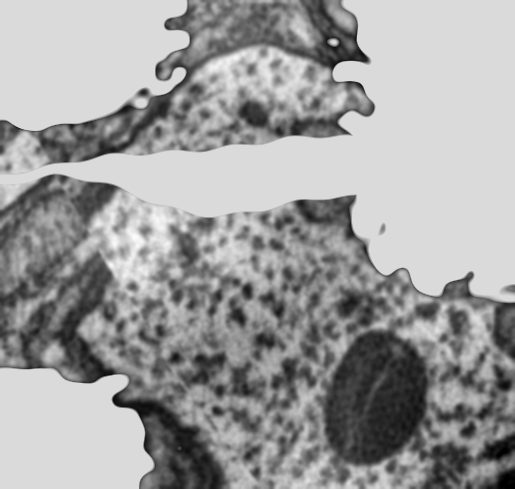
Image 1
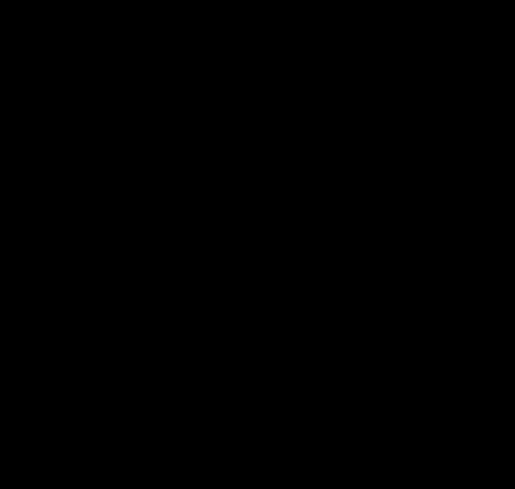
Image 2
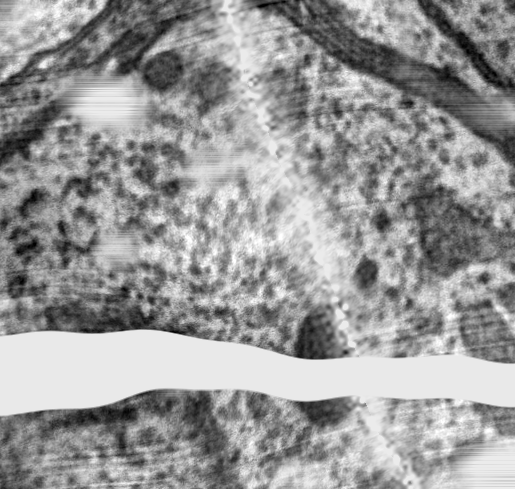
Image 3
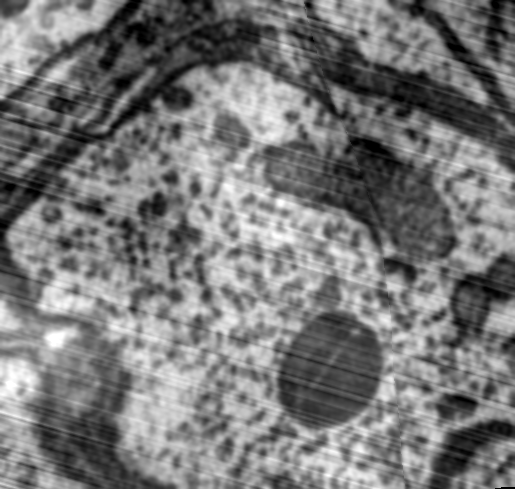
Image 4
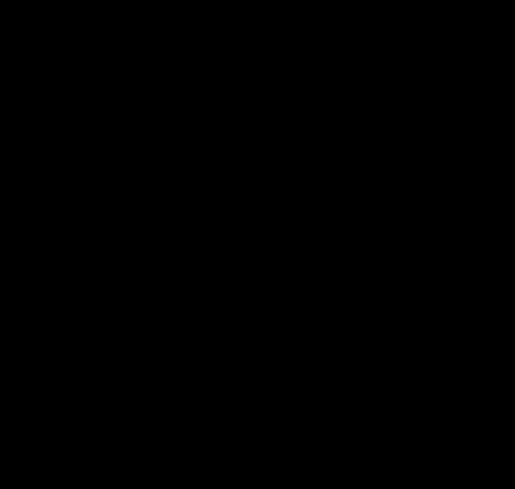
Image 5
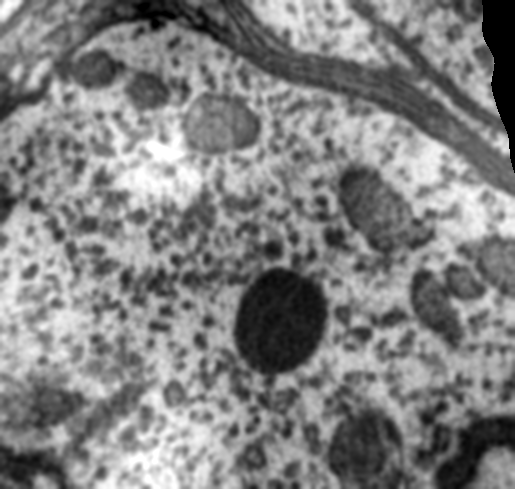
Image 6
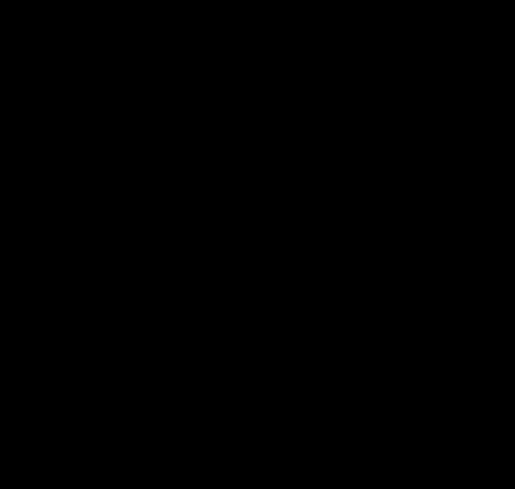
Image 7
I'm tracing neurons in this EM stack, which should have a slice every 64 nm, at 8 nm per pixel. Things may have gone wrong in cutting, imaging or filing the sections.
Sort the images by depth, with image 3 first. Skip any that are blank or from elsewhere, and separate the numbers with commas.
3, 6, 4, 1

